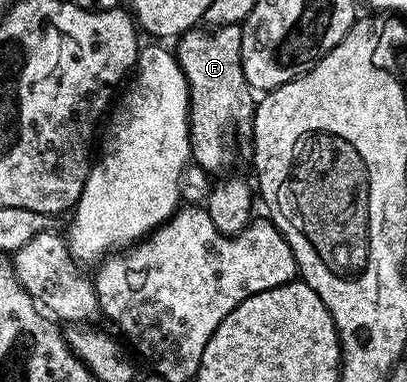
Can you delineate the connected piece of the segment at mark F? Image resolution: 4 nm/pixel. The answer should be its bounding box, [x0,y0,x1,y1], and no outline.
[176,27,256,176]

